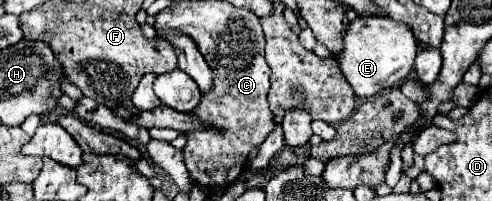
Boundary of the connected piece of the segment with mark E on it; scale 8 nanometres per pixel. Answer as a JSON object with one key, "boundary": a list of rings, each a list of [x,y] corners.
{"boundary":[[[355,17],[343,31],[343,51],[339,51],[335,59],[341,75],[351,85],[355,95],[371,97],[393,83],[407,79],[413,69],[415,55],[417,41],[407,25],[383,17]]]}

